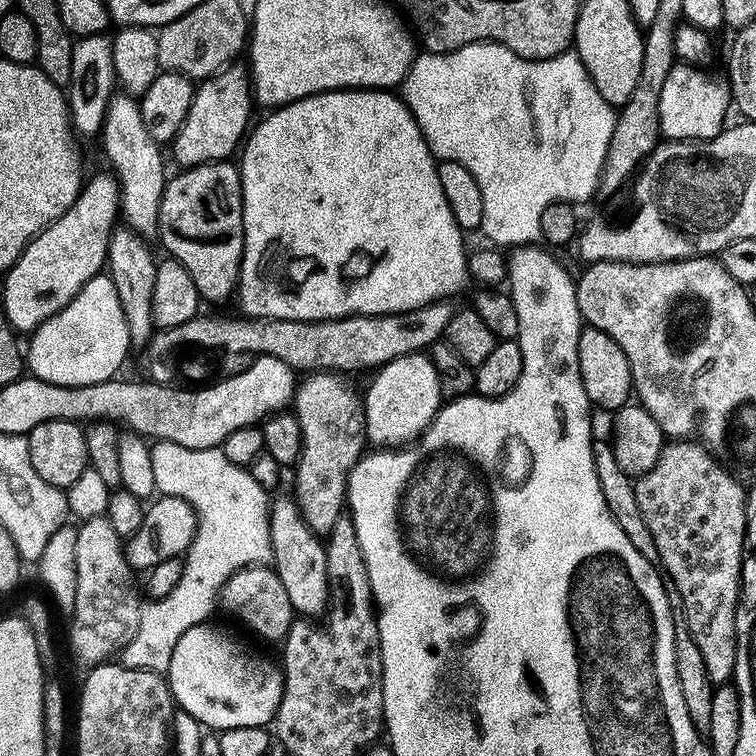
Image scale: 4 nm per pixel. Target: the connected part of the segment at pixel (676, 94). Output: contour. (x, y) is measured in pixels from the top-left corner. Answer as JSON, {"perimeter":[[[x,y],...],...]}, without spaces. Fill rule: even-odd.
{"perimeter":[[[677,62],[666,76],[658,100],[658,118],[660,135],[667,141],[709,140],[725,127],[724,120],[732,106],[731,87],[723,79],[720,81],[700,69],[689,63]]]}

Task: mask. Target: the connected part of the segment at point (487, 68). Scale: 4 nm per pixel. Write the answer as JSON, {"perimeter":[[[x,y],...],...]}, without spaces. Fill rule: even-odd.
{"perimeter":[[[487,42],[483,44],[467,44],[462,46],[458,50],[453,52],[429,52],[425,51],[424,56],[417,55],[413,59],[410,70],[406,74],[402,85],[402,99],[404,105],[412,111],[412,117],[418,122],[418,126],[422,130],[425,142],[428,143],[428,148],[433,154],[433,157],[437,161],[453,160],[458,162],[462,166],[466,166],[466,170],[470,170],[470,174],[474,174],[474,182],[478,182],[478,190],[482,190],[482,222],[480,223],[480,229],[486,234],[486,238],[490,238],[493,245],[500,246],[500,244],[512,244],[511,246],[528,246],[533,242],[540,240],[540,219],[542,218],[542,210],[546,210],[546,206],[550,206],[554,202],[559,200],[566,200],[569,202],[577,202],[576,200],[588,200],[593,195],[594,197],[598,192],[598,181],[600,179],[600,171],[604,168],[604,159],[606,158],[606,150],[610,146],[610,134],[614,134],[614,126],[616,125],[616,117],[618,115],[617,109],[613,105],[606,102],[606,98],[602,98],[602,94],[598,94],[598,90],[594,86],[594,82],[590,78],[590,74],[585,70],[584,64],[580,61],[579,56],[575,51],[569,50],[563,52],[560,56],[555,56],[549,60],[527,60],[522,58],[518,54],[514,54],[514,50],[510,50],[506,46],[501,44],[489,44]]]}

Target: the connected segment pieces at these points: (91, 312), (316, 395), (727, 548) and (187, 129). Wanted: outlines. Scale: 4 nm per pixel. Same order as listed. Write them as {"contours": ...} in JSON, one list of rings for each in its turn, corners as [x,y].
{"contours":[[[[101,274],[90,278],[86,286],[60,312],[48,320],[43,320],[31,333],[32,341],[26,344],[26,368],[38,380],[45,380],[67,388],[81,388],[91,384],[104,384],[113,379],[128,356],[128,348],[133,347],[126,318],[122,314],[122,302],[118,302],[118,290],[114,290],[112,277]]],[[[312,374],[299,381],[294,393],[294,414],[302,426],[304,435],[304,449],[300,452],[299,461],[294,468],[296,471],[294,499],[308,528],[317,534],[331,533],[339,525],[336,523],[340,520],[340,511],[345,511],[346,508],[348,476],[352,472],[352,467],[366,452],[364,406],[361,397],[355,396],[340,380],[343,379],[336,374]]],[[[676,438],[665,443],[653,468],[635,481],[634,508],[644,519],[663,575],[680,595],[678,608],[684,611],[684,624],[696,643],[695,655],[706,662],[706,674],[713,685],[719,686],[729,683],[736,671],[736,605],[740,603],[740,567],[746,559],[748,509],[743,486],[711,456],[713,453],[703,443],[694,441]]],[[[229,66],[199,81],[193,91],[190,110],[178,130],[176,139],[171,141],[172,156],[184,168],[196,164],[213,164],[216,160],[228,160],[231,152],[241,147],[249,131],[248,115],[254,109],[254,93],[250,87],[250,76],[237,66]]]]}

